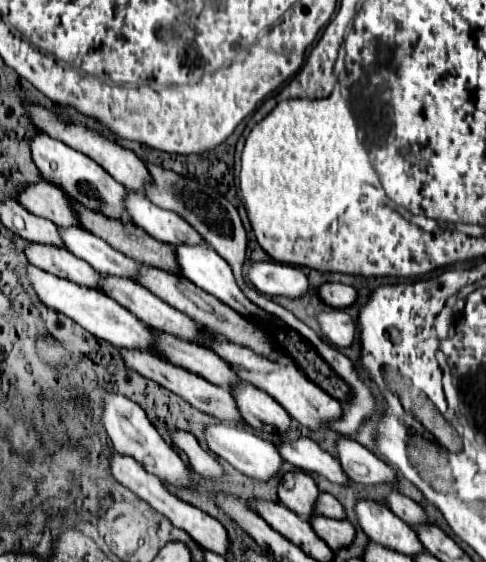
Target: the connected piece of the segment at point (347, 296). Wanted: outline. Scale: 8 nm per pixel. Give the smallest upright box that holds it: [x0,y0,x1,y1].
[317,283,357,307]

